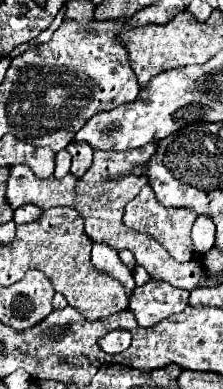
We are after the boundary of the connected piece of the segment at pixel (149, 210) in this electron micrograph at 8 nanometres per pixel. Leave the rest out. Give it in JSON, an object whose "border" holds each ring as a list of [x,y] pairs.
{"border":[[[144,186],[140,190],[140,194],[136,198],[132,198],[130,204],[126,204],[126,214],[124,214],[124,224],[132,230],[150,234],[156,242],[160,242],[168,254],[176,260],[176,262],[190,262],[196,260],[200,266],[203,266],[200,254],[194,250],[192,246],[192,238],[190,238],[190,230],[194,226],[196,214],[194,210],[186,210],[186,208],[166,208],[156,200],[156,194],[152,192],[150,186]]]}

